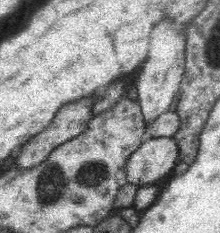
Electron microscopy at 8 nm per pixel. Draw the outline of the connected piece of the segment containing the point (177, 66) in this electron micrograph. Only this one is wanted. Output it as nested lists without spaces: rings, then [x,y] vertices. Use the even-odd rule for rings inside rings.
[[[161,20],[151,36],[151,48],[144,66],[135,84],[138,90],[138,102],[146,126],[151,126],[155,119],[169,111],[175,97],[179,94],[181,80],[186,67],[186,44],[183,28],[173,26],[169,20]]]

